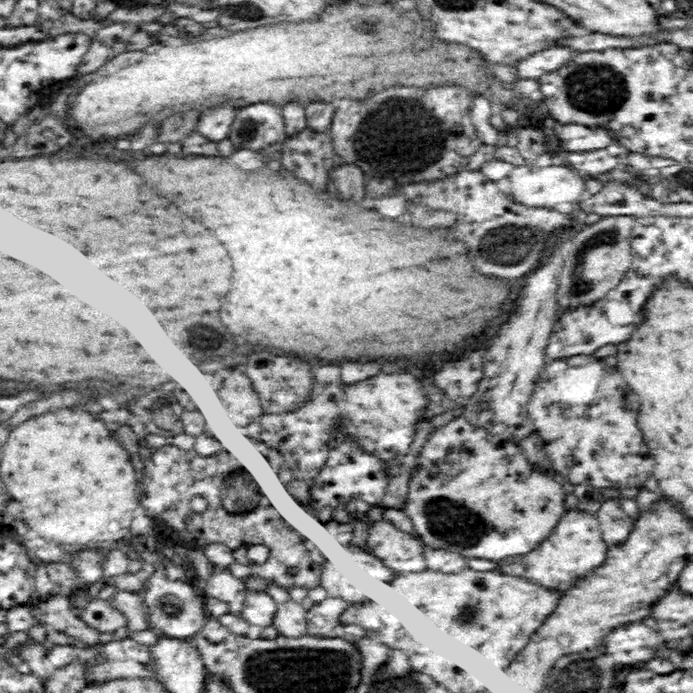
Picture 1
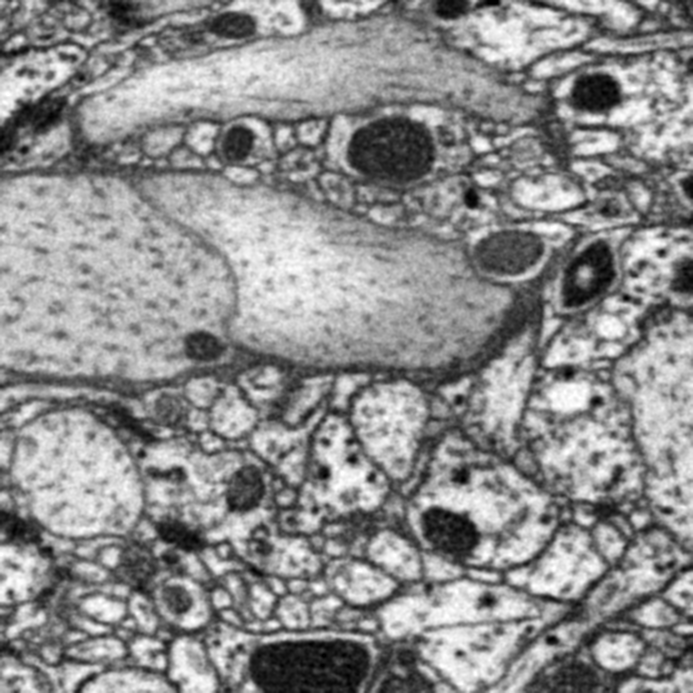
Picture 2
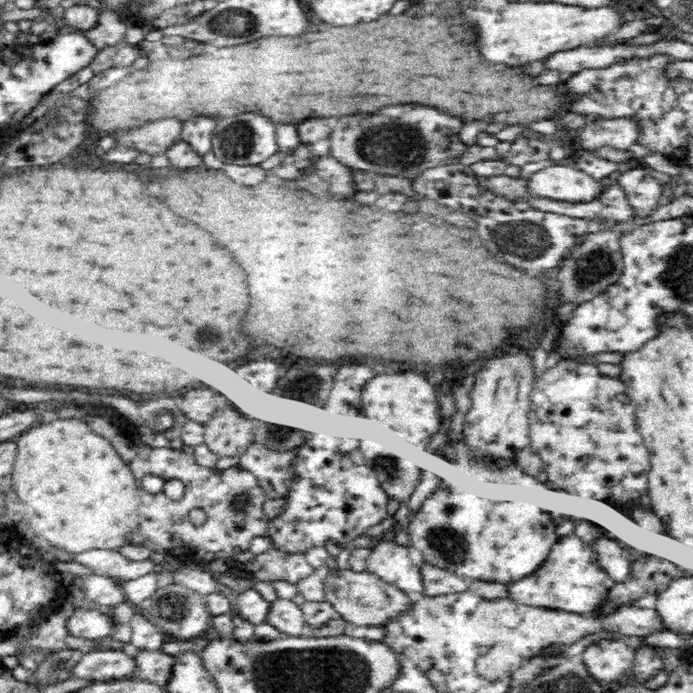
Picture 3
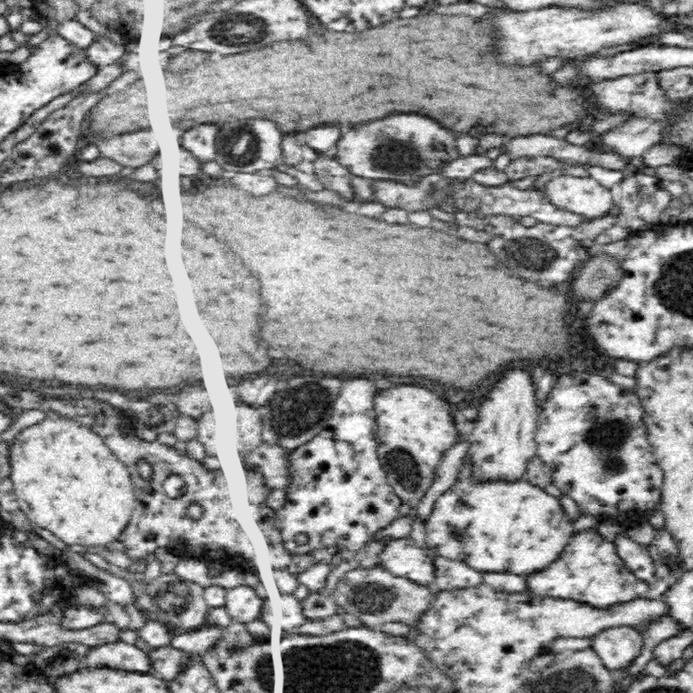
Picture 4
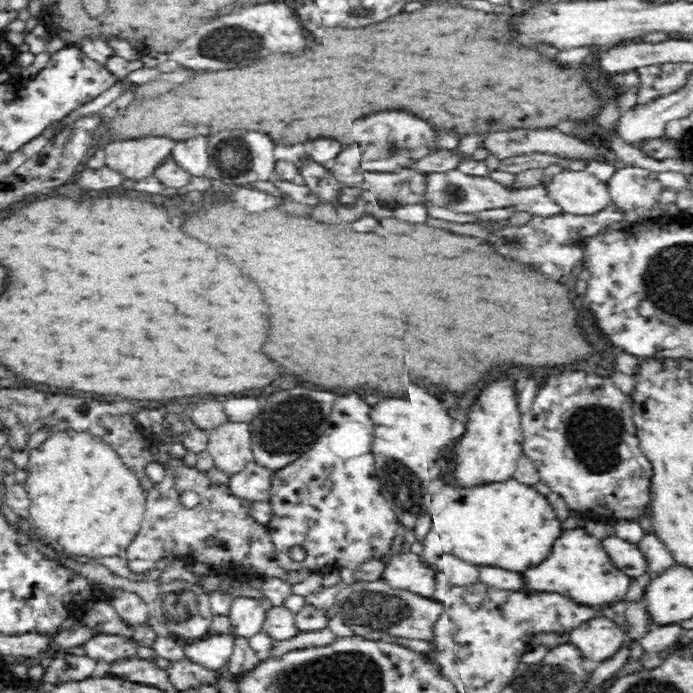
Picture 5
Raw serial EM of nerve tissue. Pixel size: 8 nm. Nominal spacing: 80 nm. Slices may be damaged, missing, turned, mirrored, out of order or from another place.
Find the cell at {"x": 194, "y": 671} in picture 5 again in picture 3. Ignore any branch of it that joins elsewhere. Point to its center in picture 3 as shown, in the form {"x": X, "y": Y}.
{"x": 152, "y": 665}

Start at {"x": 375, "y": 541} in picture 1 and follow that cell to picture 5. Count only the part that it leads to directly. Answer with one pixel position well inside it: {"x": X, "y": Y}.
{"x": 406, "y": 572}

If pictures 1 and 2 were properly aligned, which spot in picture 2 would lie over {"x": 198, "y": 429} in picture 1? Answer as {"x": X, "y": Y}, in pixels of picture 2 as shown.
{"x": 204, "y": 422}

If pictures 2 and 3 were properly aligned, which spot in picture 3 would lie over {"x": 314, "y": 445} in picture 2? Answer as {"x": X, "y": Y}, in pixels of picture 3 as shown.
{"x": 310, "y": 455}

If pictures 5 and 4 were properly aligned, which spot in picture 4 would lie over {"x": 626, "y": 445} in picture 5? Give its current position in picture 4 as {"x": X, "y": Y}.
{"x": 641, "y": 453}

